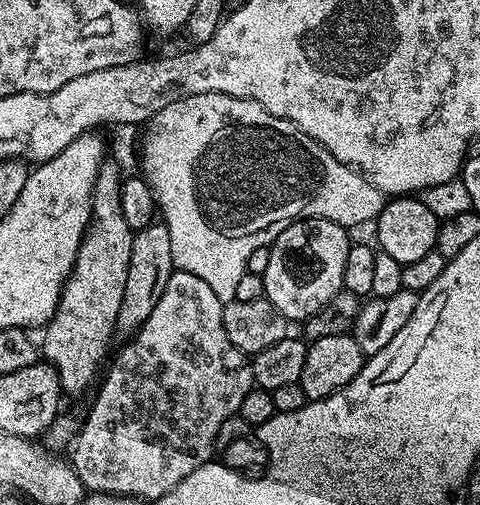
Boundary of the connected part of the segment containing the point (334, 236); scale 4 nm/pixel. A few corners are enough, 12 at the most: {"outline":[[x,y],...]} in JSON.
{"outline":[[294,219],[269,246],[265,300],[290,323],[343,288],[346,226]]}

